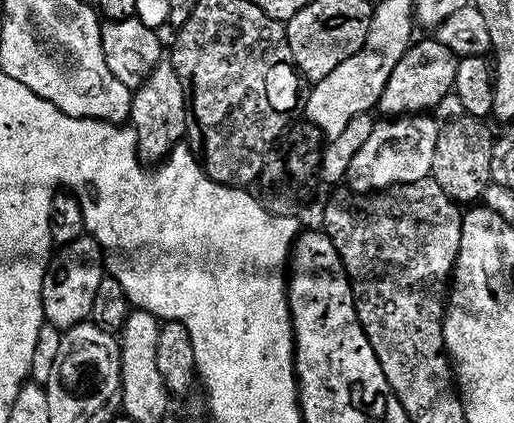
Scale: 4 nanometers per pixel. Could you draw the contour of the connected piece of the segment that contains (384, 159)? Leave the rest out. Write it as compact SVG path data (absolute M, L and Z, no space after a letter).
M427 114L377 122L374 133L370 133L370 141L366 141L366 146L350 165L347 186L352 186L349 188L356 193L375 193L429 178L434 169L434 153L438 149L438 129L435 118Z

